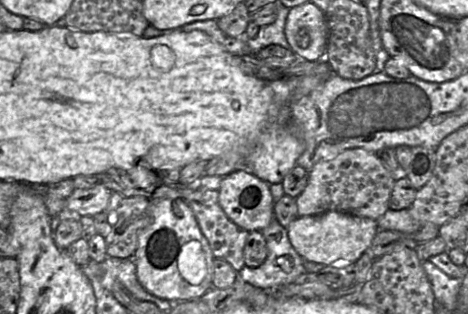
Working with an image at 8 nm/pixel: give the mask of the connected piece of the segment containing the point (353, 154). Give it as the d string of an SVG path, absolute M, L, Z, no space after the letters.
M361 148L345 150L333 159L316 163L308 172L307 185L295 198L298 216L337 211L376 221L389 209L394 182L393 174L385 168L379 154Z

